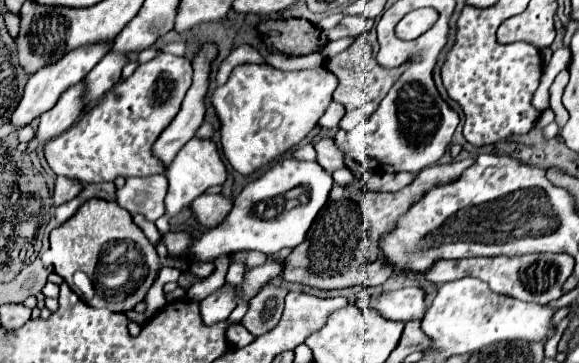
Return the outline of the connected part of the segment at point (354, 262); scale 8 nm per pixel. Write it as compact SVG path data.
M462 160L462 162L450 162L450 164L434 164L430 168L424 168L418 176L414 176L412 184L398 190L398 192L366 192L358 184L348 184L348 186L338 186L330 190L328 202L324 204L322 212L318 214L312 230L308 232L308 238L292 250L292 254L284 260L286 270L282 274L282 280L286 282L298 282L322 290L332 290L332 288L346 288L346 286L356 286L364 284L368 286L374 284L384 284L390 278L390 268L382 266L382 252L378 248L380 236L384 236L396 222L400 214L410 208L414 198L418 198L424 190L436 186L436 184L446 184L456 180L474 160Z

